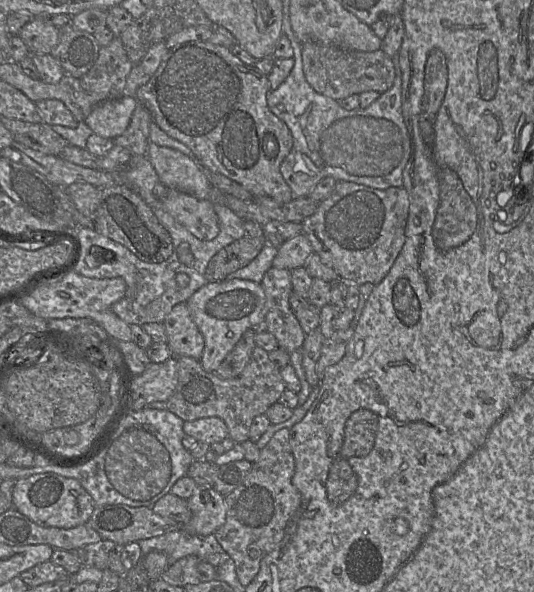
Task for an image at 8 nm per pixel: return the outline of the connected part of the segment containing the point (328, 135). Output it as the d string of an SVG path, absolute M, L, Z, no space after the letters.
M290 41L294 65L286 79L267 96L271 112L282 120L293 137L293 149L306 154L325 177L348 181L376 189L403 187L403 171L412 156L413 144L409 128L402 113L402 72L398 53L392 57L395 79L392 87L381 93L367 108L345 110L338 101L316 92L307 82L302 64L300 41Z

